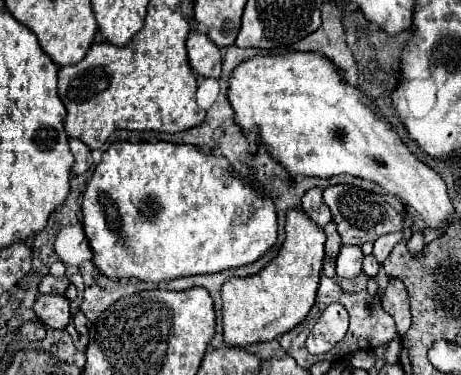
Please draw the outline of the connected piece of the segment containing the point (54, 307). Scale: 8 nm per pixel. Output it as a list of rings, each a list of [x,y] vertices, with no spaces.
[[[49,293],[49,295],[39,295],[35,305],[33,305],[37,317],[53,329],[65,329],[71,321],[71,311],[69,311],[69,301],[65,295]]]

